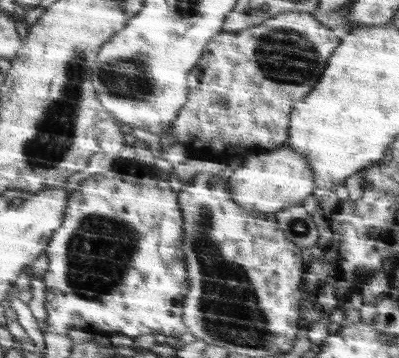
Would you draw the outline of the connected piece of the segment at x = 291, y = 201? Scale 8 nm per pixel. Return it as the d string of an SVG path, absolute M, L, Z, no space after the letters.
M283 144L281 147L269 150L257 150L244 158L244 162L239 166L229 179L230 188L233 190L234 200L253 213L274 214L276 211L294 205L300 205L312 192L314 192L314 173L310 170L307 158L292 147Z

